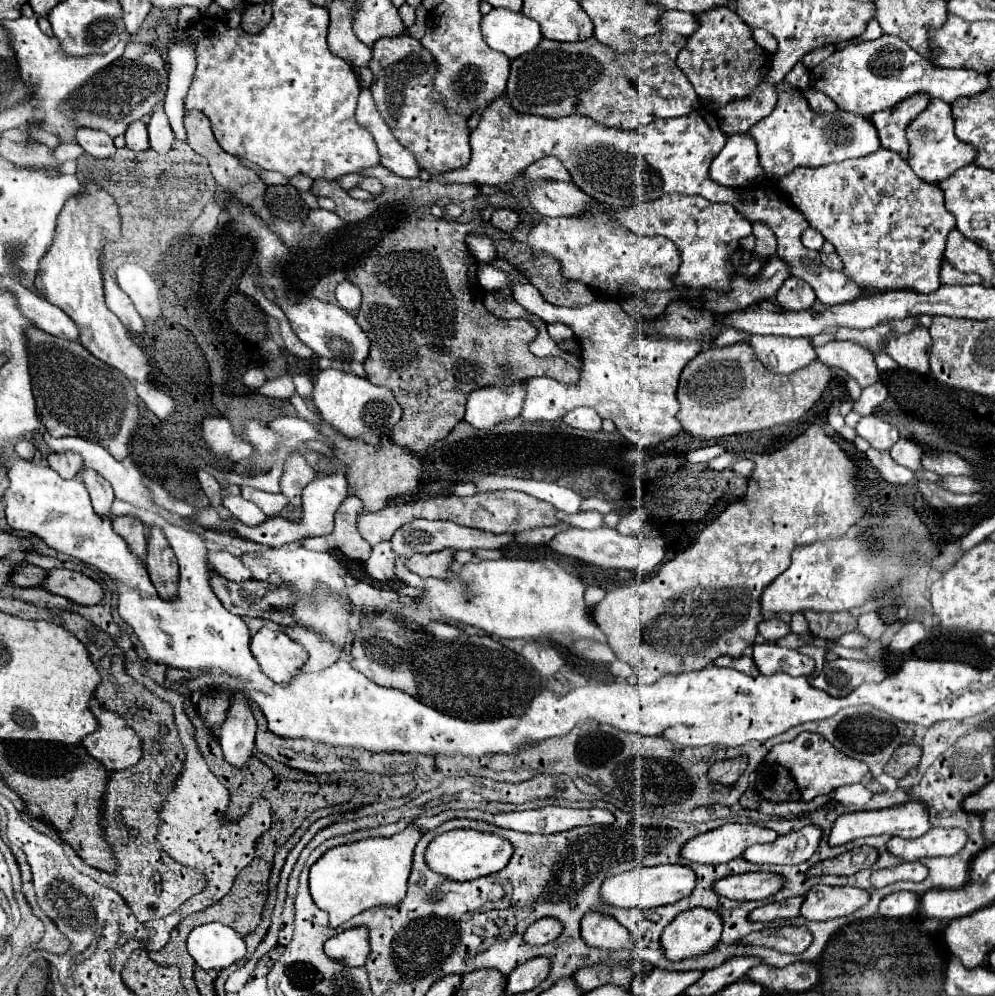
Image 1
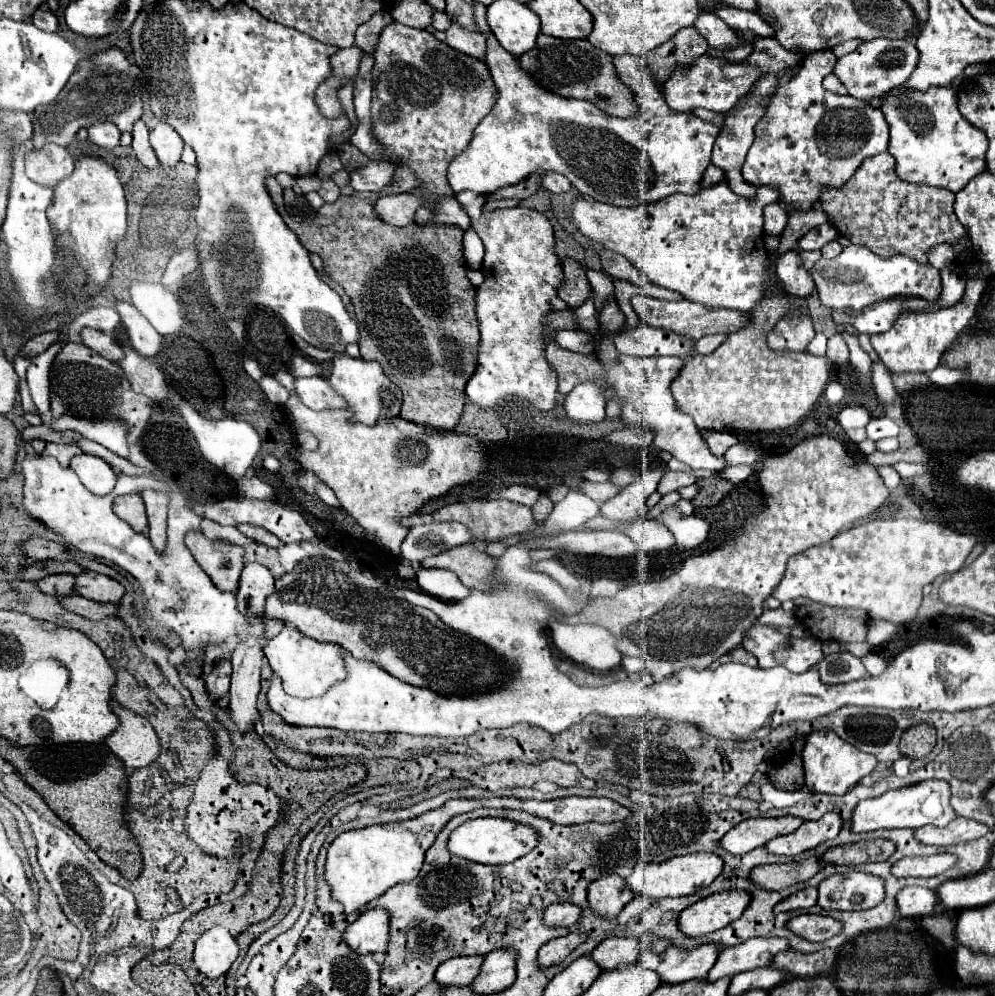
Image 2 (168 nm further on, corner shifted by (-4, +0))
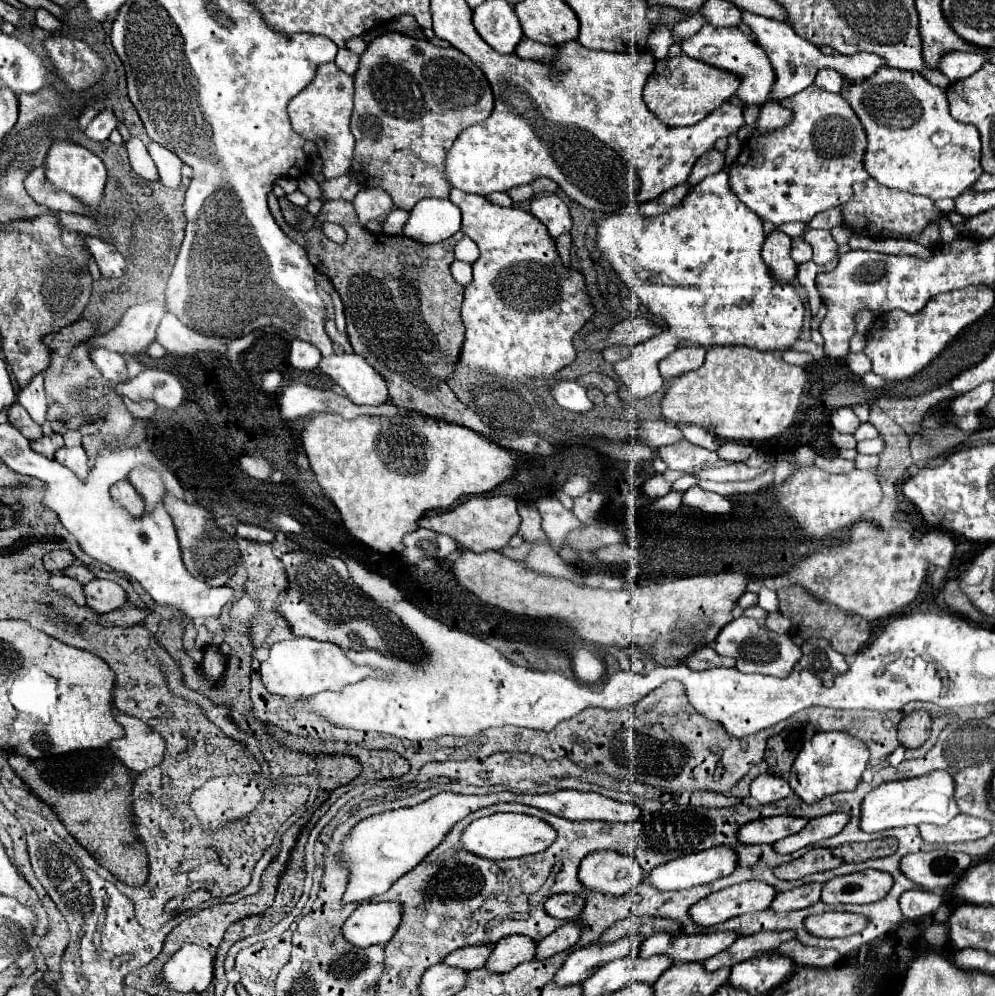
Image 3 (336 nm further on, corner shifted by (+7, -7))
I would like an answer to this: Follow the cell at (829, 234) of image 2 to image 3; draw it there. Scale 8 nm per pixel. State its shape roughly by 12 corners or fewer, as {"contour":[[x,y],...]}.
{"contour":[[803,237],[793,239],[791,257],[795,263],[811,259],[809,243]]}

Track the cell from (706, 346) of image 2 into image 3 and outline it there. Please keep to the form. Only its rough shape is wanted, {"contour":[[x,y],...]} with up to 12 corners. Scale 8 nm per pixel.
{"contour":[[679,347],[659,363],[667,381],[701,367],[703,347]]}

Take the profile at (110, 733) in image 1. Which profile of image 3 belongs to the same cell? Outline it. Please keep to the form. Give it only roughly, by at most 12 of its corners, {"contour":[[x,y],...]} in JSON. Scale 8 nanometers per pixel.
{"contour":[[113,711],[125,729],[109,743],[133,773],[159,765],[163,737],[141,719]]}

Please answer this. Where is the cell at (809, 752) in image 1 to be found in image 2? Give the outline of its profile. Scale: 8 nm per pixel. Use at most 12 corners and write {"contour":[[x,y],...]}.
{"contour":[[832,730],[802,760],[810,792],[842,796],[878,764]]}

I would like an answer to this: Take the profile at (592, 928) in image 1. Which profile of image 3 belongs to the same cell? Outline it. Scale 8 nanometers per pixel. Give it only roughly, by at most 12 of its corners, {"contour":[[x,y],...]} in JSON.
{"contour":[[597,851],[579,867],[585,889],[613,897],[637,887],[635,857]]}

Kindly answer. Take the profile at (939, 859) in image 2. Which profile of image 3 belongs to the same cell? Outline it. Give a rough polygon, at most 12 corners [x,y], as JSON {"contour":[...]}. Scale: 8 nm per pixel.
{"contour":[[953,851],[905,855],[905,877],[923,889],[949,889],[971,857]]}

